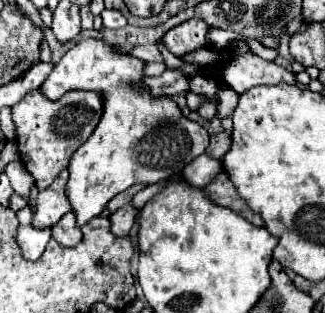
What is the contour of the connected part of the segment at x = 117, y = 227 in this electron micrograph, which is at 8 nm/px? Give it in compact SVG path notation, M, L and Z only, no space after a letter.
M132 204L122 206L122 210L116 210L110 216L110 228L112 228L112 232L118 234L118 236L130 234L130 230L134 228L134 222L136 222L136 214L138 212L132 208Z

